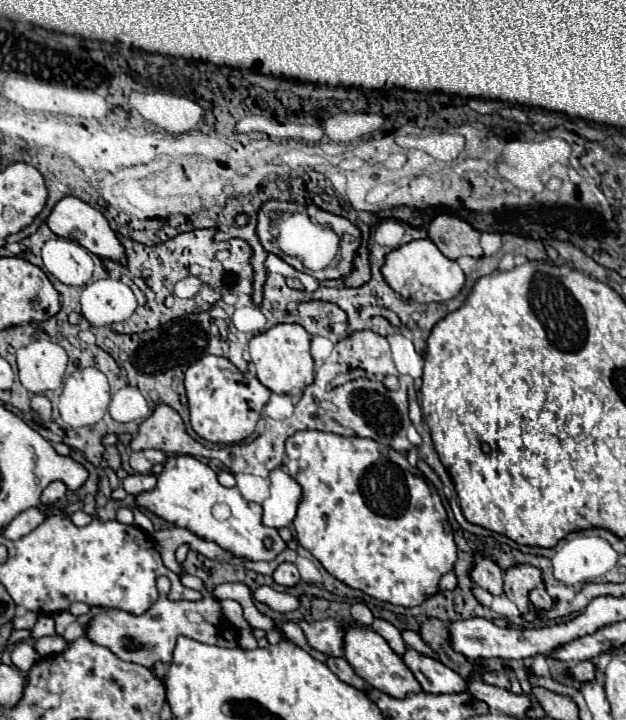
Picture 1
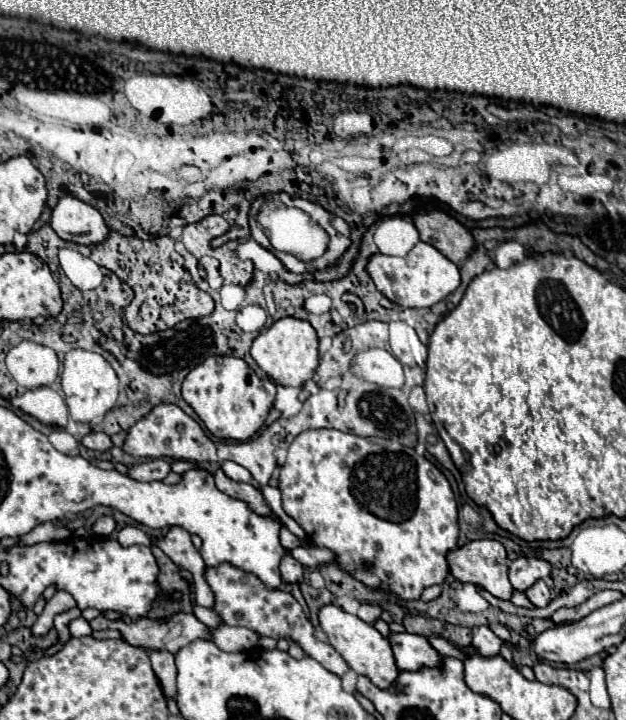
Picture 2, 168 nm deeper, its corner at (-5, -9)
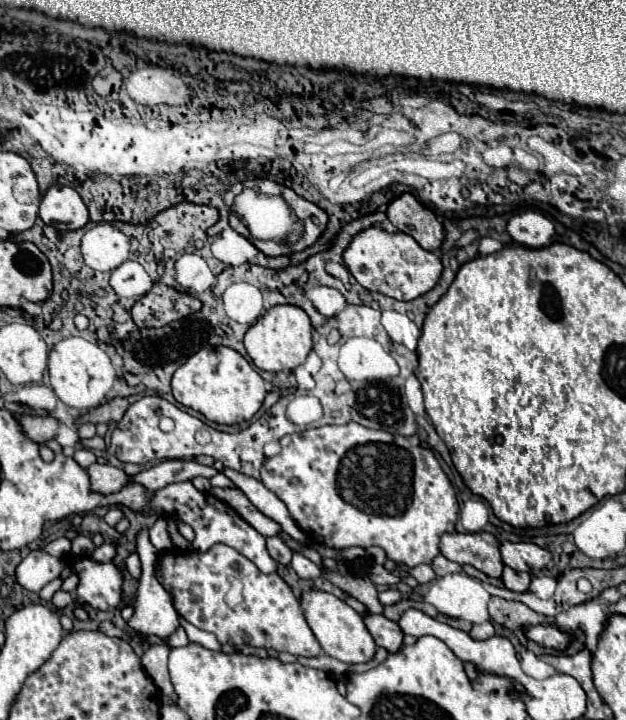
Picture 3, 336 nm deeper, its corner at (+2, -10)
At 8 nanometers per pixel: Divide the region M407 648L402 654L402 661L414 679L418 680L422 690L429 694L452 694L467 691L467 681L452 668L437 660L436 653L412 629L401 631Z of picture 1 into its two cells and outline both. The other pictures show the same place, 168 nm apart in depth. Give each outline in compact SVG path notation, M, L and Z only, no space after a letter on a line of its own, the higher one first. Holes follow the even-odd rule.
M404 629L401 631L401 635L407 647L414 648L414 650L417 650L420 654L425 654L431 658L437 658L436 653L424 643L420 635L417 634L417 631Z
M407 647L402 654L402 661L414 679L418 680L422 690L429 694L452 694L467 691L467 681L452 668L444 665L437 658L420 654L414 648Z

